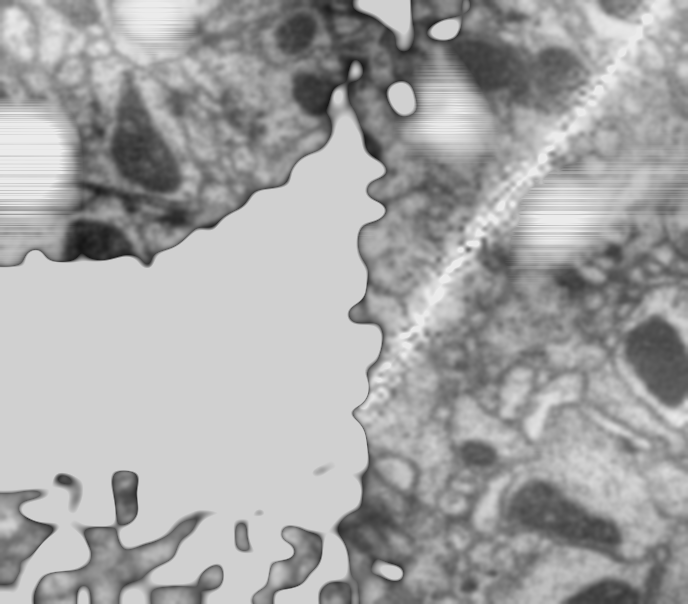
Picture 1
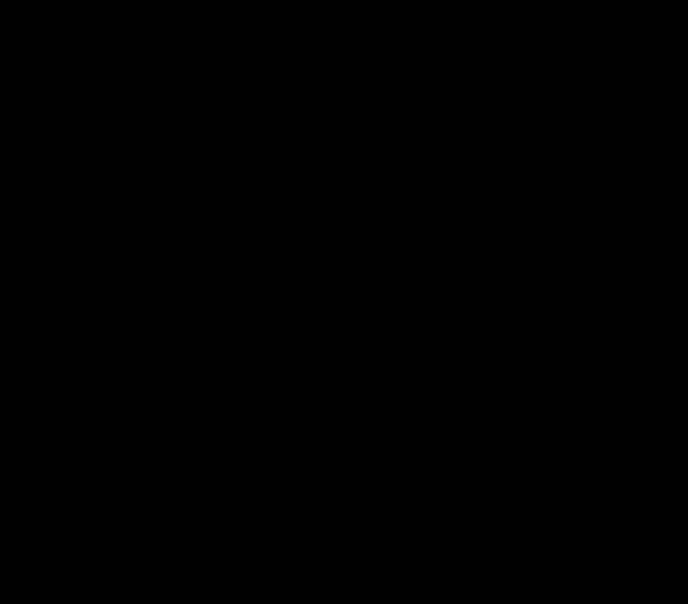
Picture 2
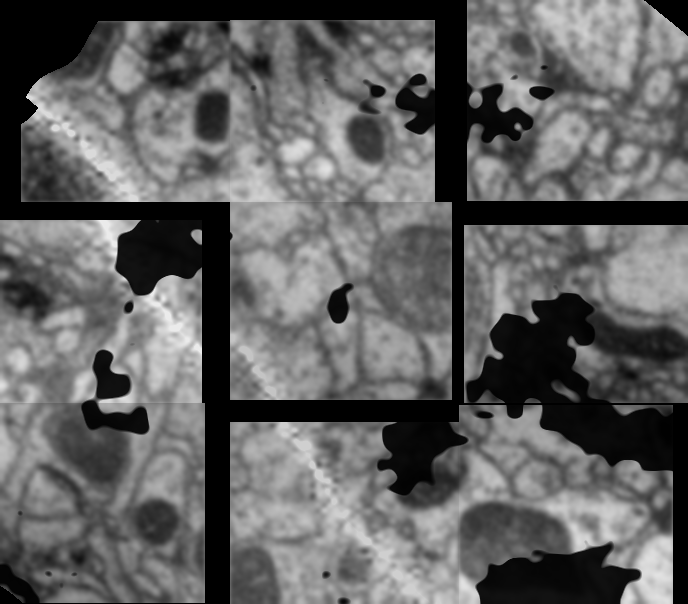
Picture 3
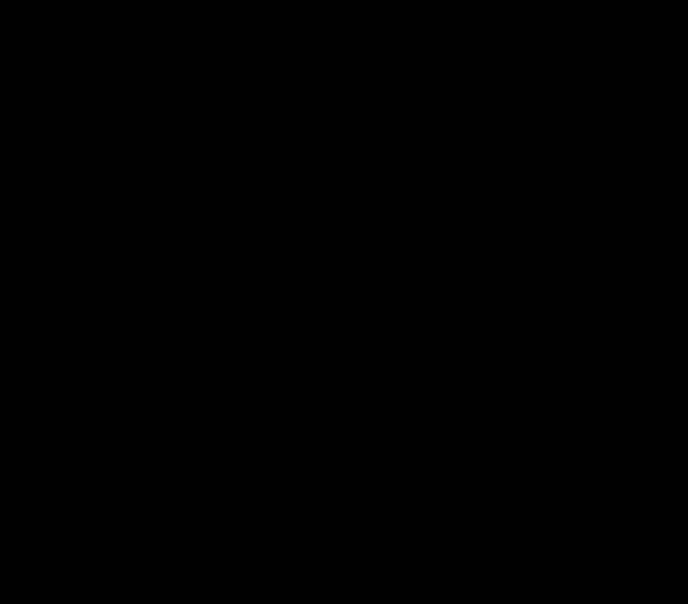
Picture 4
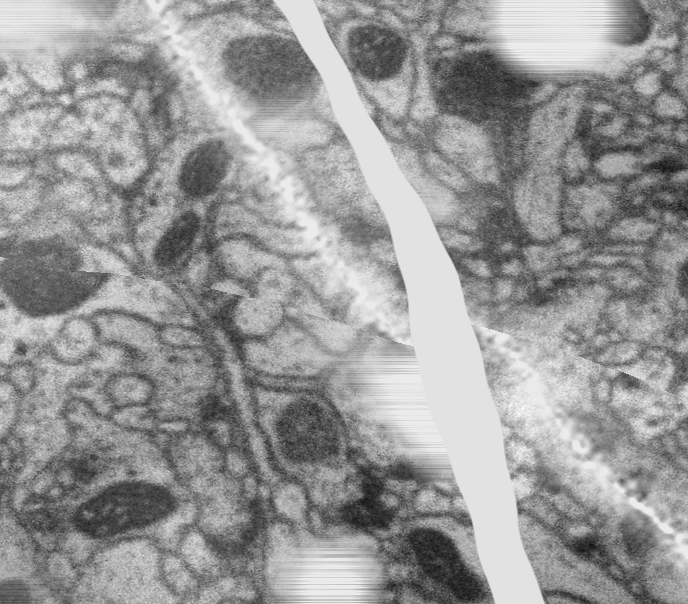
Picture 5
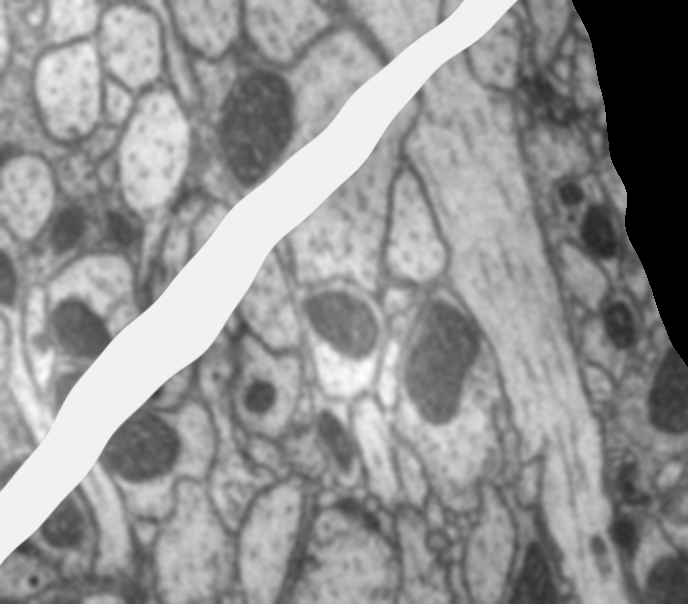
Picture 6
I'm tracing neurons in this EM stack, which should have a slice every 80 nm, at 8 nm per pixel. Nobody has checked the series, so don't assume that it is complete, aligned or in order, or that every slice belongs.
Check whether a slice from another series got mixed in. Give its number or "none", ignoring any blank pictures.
6

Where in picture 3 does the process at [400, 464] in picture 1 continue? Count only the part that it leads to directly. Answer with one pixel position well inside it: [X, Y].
[488, 171]

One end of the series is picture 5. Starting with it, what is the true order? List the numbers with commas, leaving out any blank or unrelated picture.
5, 3, 1

